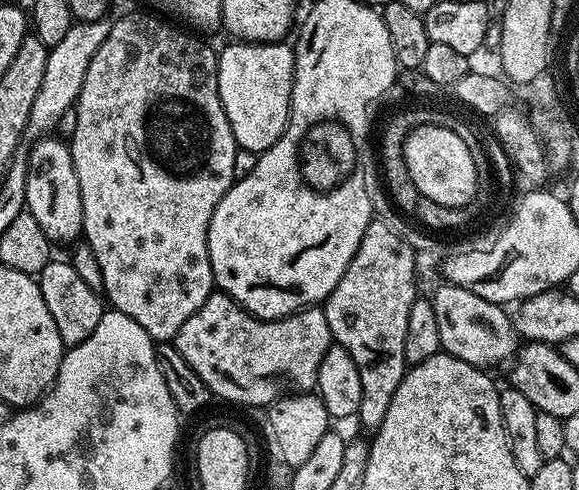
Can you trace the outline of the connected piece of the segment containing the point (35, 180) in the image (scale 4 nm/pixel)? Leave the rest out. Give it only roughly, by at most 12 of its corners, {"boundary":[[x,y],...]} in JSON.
{"boundary":[[66,141],[29,156],[24,207],[50,242],[82,235],[83,194]]}

